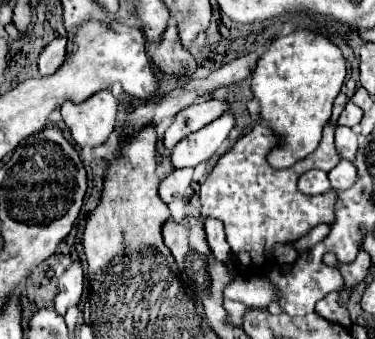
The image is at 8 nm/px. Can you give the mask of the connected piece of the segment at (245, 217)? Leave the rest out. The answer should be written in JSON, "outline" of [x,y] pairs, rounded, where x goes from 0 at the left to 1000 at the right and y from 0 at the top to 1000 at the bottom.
{"outline":[[[683,363],[672,386],[645,398],[624,434],[587,463],[533,552],[539,640],[571,640],[597,658],[603,711],[613,717],[613,735],[635,776],[699,788],[725,758],[725,729],[736,717],[784,717],[843,664],[891,652],[891,599],[901,587],[891,563],[859,575],[811,575],[789,552],[795,522],[811,504],[880,504],[907,481],[907,457],[891,434],[891,381],[896,369],[869,363],[848,440],[773,499],[720,493],[709,463],[725,434],[747,422],[747,404],[731,398],[709,363]]]}

